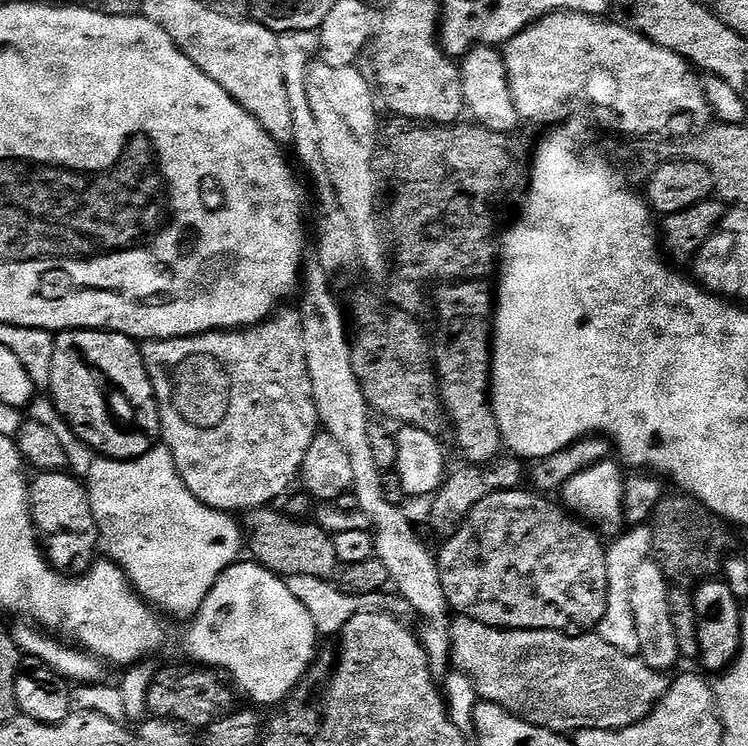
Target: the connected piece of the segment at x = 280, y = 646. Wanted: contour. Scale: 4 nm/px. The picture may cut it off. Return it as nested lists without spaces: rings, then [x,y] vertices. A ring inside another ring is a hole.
[[[244,563],[232,564],[220,575],[218,582],[214,582],[210,594],[206,594],[206,602],[202,602],[200,611],[191,617],[189,624],[192,625],[184,636],[184,644],[197,665],[228,671],[232,675],[231,683],[240,692],[244,691],[253,700],[253,705],[279,705],[292,695],[292,689],[312,665],[312,658],[318,651],[318,633],[310,614],[306,614],[306,606],[290,594],[281,577],[258,563]]]

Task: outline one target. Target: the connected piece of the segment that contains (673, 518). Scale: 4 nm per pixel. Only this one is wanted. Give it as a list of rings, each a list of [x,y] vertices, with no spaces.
[[[676,494],[680,496],[665,495],[656,508],[656,513],[650,521],[652,533],[654,534],[654,556],[661,568],[664,569],[664,575],[676,586],[699,586],[706,580],[719,577],[724,567],[724,561],[728,559],[732,548],[732,536],[729,525],[720,517],[716,516],[701,504],[695,496],[687,494]]]

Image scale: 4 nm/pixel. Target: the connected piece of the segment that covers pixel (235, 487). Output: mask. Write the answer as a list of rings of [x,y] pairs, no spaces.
[[[273,311],[266,320],[253,324],[250,328],[239,330],[221,330],[219,332],[203,332],[197,336],[179,336],[169,340],[145,340],[140,353],[152,380],[152,389],[156,392],[156,401],[160,407],[160,431],[163,447],[170,450],[176,463],[182,482],[206,506],[216,508],[229,514],[247,514],[254,508],[271,505],[288,487],[297,483],[300,467],[306,458],[306,450],[310,450],[310,442],[318,434],[321,427],[320,415],[314,402],[314,386],[310,386],[310,370],[306,366],[306,346],[302,342],[302,322],[299,311]]]

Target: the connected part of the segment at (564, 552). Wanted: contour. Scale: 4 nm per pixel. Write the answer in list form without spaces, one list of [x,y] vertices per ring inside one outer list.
[[[513,490],[510,492],[491,492],[470,514],[464,523],[443,541],[444,549],[438,552],[442,590],[448,599],[448,607],[453,613],[470,618],[474,622],[482,622],[491,628],[521,628],[522,630],[538,630],[539,632],[562,632],[565,634],[588,634],[599,629],[602,614],[606,614],[608,601],[608,579],[606,578],[606,544],[601,533],[589,526],[585,521],[565,510],[555,499],[535,490]]]

